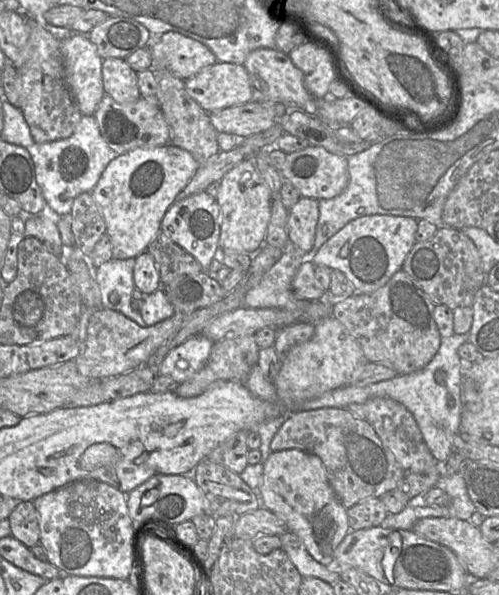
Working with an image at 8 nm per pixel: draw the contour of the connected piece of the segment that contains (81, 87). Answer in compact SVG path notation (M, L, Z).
M73 33L61 41L65 82L82 115L92 115L105 96L103 58L88 34Z

